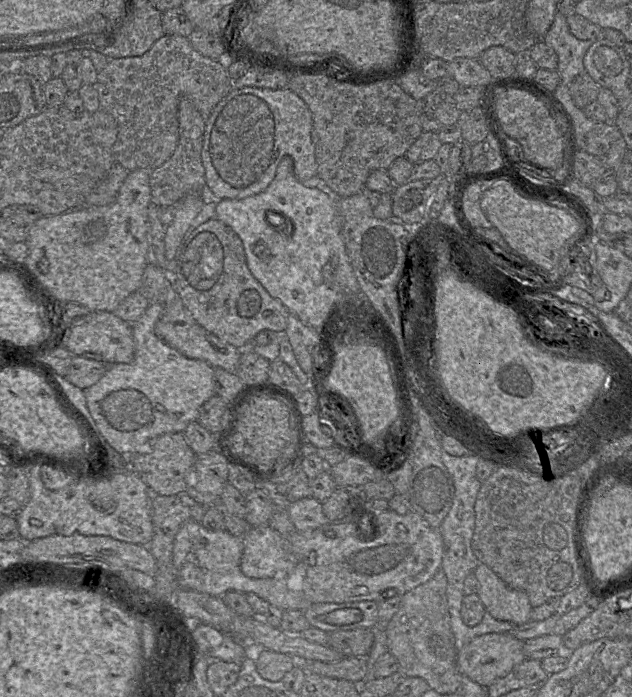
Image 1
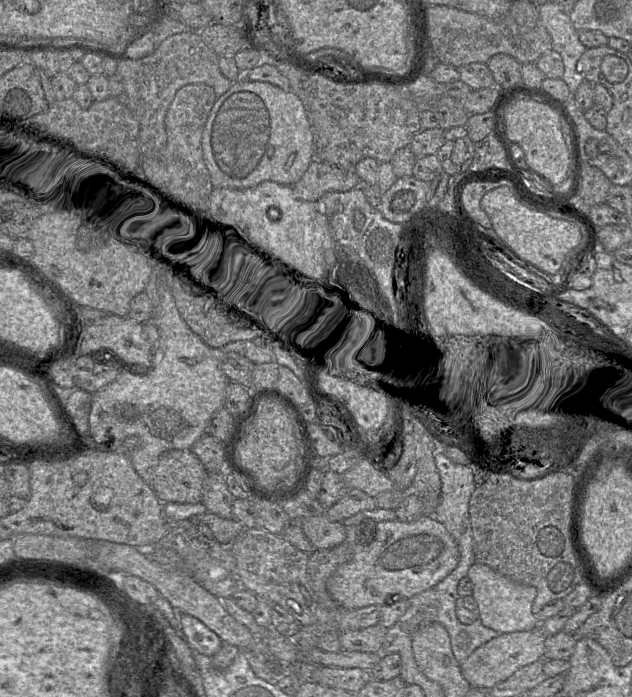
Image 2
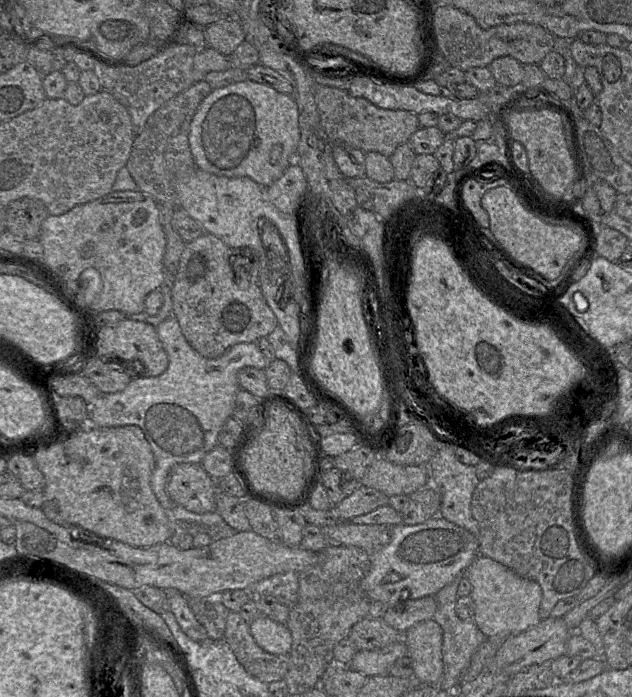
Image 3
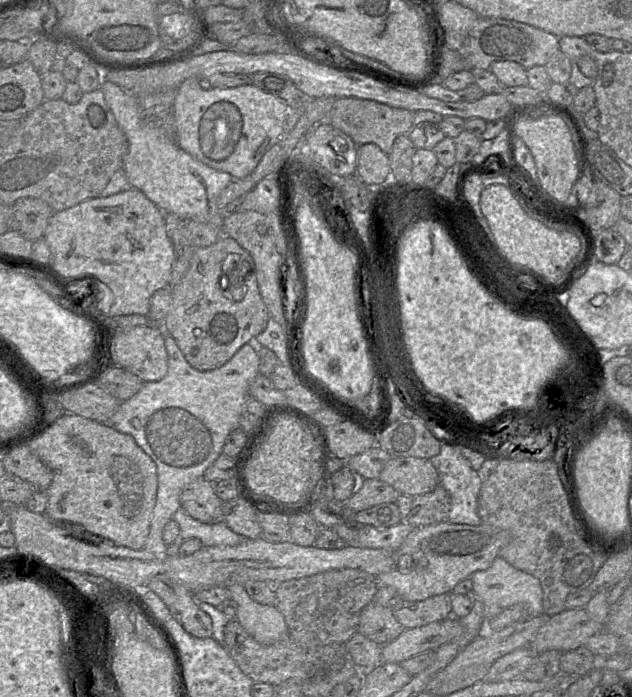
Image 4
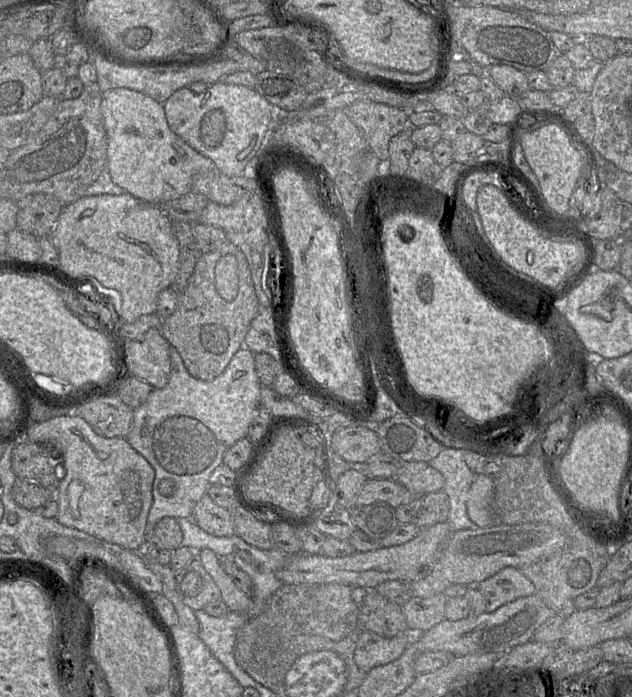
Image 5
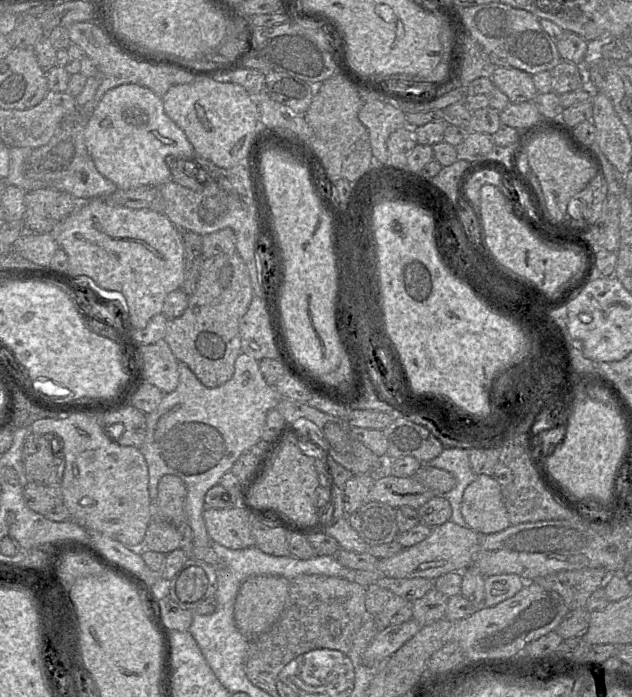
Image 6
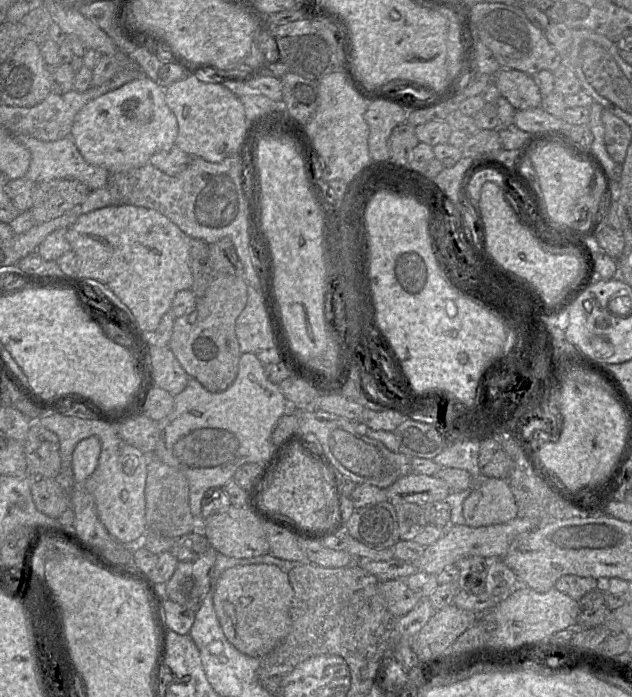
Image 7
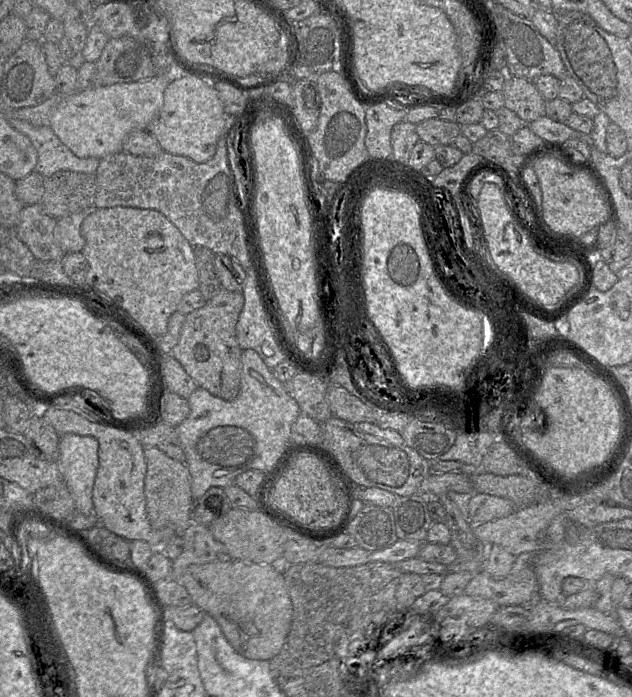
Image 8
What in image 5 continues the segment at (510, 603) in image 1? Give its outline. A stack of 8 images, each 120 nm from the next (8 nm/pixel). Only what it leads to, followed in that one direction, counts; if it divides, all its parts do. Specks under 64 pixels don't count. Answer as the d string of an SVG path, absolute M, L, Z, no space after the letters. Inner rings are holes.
M506 567L476 586L487 601L488 613L518 598L536 594L534 584L514 567Z

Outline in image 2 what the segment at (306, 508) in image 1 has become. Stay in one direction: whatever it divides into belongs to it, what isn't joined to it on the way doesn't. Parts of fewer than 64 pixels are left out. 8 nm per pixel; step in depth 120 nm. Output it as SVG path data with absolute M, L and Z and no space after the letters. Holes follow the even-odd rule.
M325 514L303 518L302 529L316 550L333 548L346 540L344 524L331 521Z

